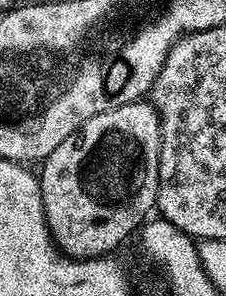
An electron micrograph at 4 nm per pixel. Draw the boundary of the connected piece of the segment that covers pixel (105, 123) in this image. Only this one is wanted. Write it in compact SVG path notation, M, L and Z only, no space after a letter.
M135 102L125 104L116 110L104 110L104 114L96 114L96 118L88 118L84 126L80 126L48 158L41 161L40 175L38 176L38 185L40 194L44 202L44 214L46 215L46 225L50 231L50 237L53 238L54 244L60 249L65 256L75 258L89 258L91 256L109 256L117 253L117 248L122 242L129 238L130 235L137 233L142 225L146 223L148 217L155 211L158 202L158 167L160 166L160 126L158 125L158 112L155 111L154 105L149 102Z

